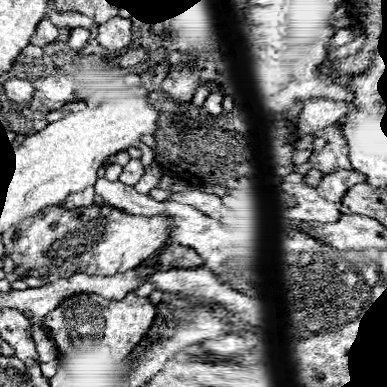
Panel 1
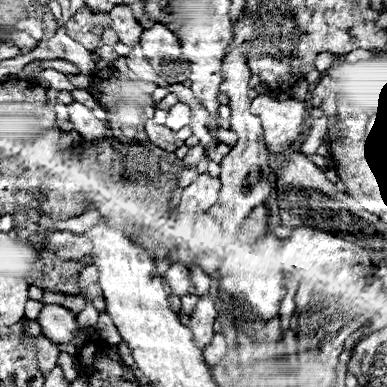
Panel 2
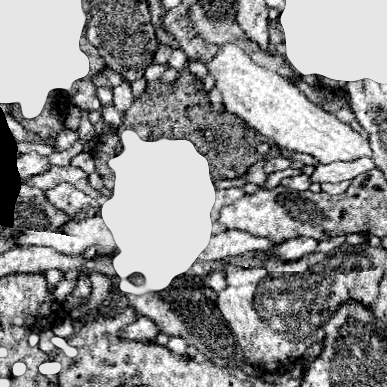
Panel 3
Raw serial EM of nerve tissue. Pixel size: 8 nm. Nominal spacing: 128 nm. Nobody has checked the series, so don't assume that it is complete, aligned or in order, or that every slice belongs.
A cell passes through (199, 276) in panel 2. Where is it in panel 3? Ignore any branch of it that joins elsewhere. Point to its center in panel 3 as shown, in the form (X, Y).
(299, 183)

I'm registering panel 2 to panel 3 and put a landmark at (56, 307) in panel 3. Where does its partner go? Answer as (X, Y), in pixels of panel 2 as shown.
(284, 68)

